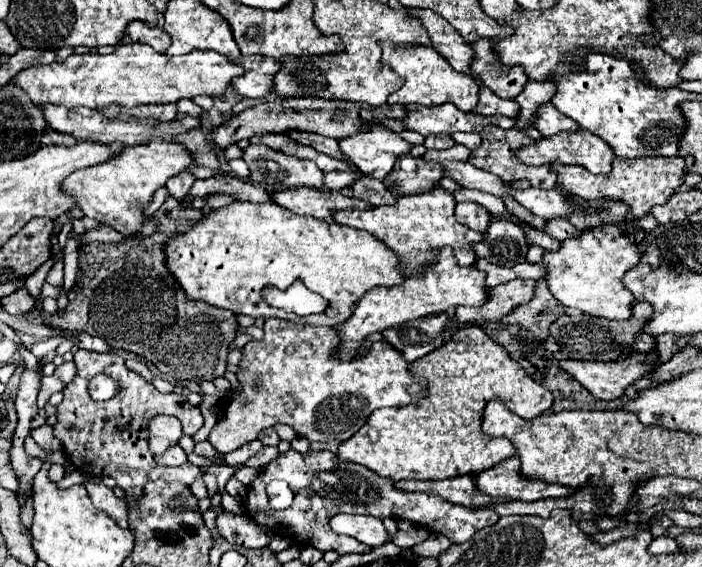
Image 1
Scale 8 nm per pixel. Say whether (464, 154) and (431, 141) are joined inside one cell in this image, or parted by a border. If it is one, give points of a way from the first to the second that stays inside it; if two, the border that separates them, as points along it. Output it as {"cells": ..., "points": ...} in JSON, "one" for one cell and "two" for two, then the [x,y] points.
{"cells":"two","points":[[428,150],[444,151],[446,149],[450,149],[450,147],[454,147],[454,145],[456,144]]}

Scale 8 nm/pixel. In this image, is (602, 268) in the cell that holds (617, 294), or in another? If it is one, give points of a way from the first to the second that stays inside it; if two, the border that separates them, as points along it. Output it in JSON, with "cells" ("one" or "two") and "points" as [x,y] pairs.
{"cells":"one","points":[[601,285]]}

